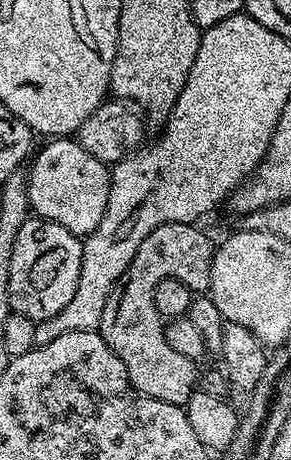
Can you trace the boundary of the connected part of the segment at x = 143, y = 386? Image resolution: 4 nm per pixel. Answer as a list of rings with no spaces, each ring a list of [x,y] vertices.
[[[171,222],[151,230],[151,234],[139,242],[139,250],[135,250],[131,266],[127,266],[125,273],[114,284],[107,306],[103,306],[103,318],[99,325],[102,338],[107,346],[111,346],[119,362],[123,362],[129,384],[135,390],[151,398],[159,398],[159,402],[182,406],[188,404],[197,387],[198,365],[167,346],[149,348],[149,320],[158,319],[153,291],[161,280],[176,276],[179,280],[188,281],[189,275],[197,272],[196,287],[208,289],[215,244],[209,241],[207,233],[200,232],[197,227],[196,223]]]

